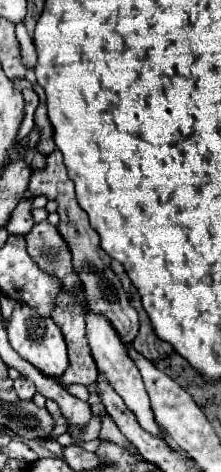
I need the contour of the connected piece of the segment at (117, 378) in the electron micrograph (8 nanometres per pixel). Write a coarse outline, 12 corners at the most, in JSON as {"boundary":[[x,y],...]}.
{"boundary":[[86,311],[88,341],[140,427],[158,437],[140,373],[112,325]]}

